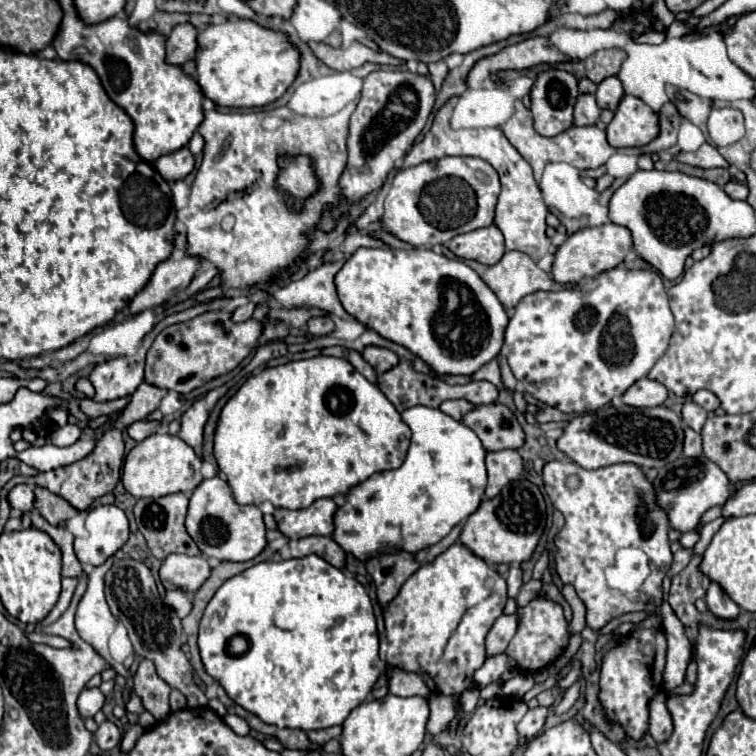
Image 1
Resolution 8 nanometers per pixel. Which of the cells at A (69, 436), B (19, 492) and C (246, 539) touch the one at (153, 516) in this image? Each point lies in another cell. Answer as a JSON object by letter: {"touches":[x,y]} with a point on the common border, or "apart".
{"A":"apart","B":"apart","C":{"touches":[185,524]}}

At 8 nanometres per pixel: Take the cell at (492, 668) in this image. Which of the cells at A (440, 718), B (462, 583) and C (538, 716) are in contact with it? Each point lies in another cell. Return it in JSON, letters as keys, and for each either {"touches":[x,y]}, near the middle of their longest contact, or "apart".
{"A":"apart","B":{"touches":[475,672]},"C":"apart"}

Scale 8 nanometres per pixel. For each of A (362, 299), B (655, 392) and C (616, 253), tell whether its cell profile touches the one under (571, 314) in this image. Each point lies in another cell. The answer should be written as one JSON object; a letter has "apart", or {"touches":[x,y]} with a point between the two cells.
{"A":{"touches":[505,329]},"B":{"touches":[631,385]},"C":{"touches":[603,272]}}

